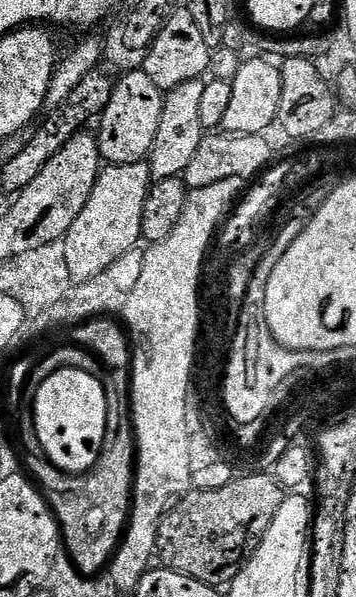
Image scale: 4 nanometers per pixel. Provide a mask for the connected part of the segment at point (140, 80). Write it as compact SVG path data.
M144 69L122 73L116 79L110 103L99 115L101 131L96 131L95 137L102 159L111 166L146 161L155 144L155 132L159 132L159 116L163 116L164 103L163 91L155 88Z

